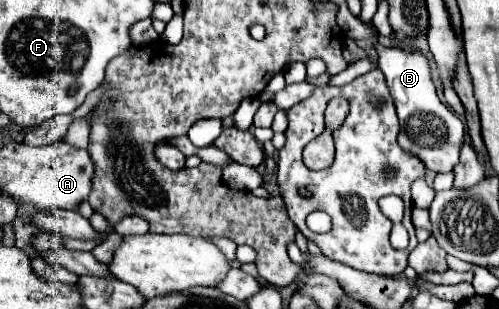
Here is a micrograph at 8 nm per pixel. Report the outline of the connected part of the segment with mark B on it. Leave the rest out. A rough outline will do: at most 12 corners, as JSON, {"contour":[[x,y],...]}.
{"contour":[[378,46],[398,144],[450,172],[464,124],[438,100],[420,50]]}

